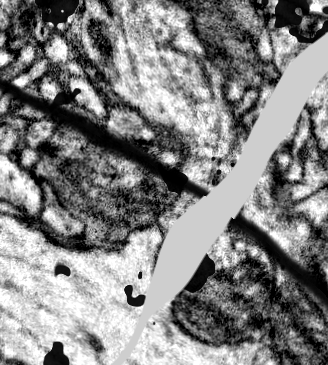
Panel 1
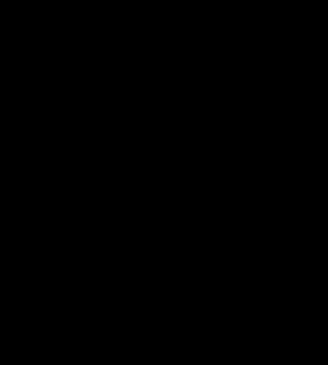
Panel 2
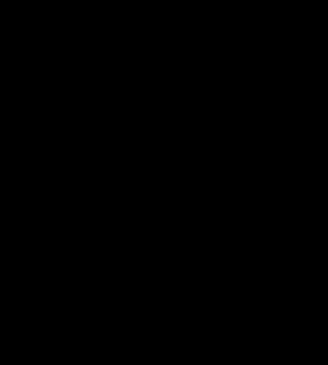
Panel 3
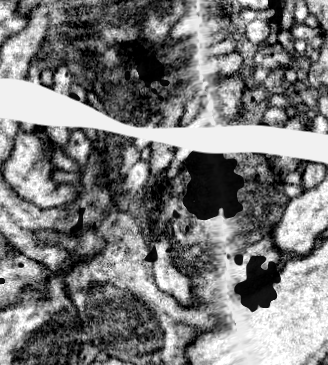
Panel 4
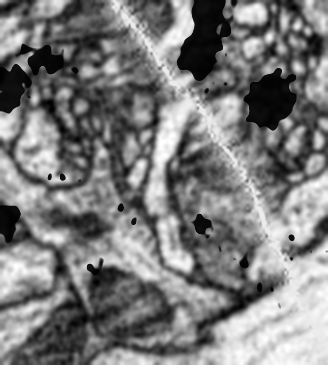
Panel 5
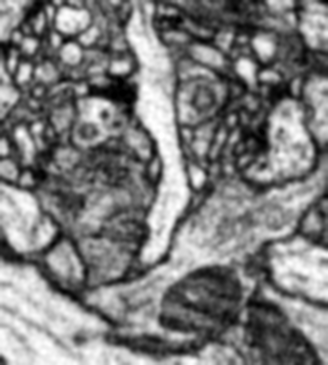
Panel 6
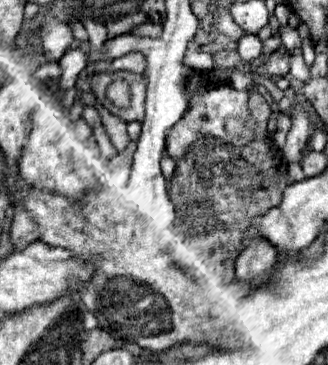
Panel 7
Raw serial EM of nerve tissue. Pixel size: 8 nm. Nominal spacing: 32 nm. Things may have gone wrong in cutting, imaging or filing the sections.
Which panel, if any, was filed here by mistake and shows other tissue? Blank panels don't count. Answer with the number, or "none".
none

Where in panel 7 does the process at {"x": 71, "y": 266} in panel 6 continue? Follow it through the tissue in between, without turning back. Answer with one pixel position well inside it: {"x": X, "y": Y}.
{"x": 260, "y": 257}

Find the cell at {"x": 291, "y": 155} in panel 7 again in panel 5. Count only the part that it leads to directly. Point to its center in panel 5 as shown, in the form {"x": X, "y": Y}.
{"x": 296, "y": 145}

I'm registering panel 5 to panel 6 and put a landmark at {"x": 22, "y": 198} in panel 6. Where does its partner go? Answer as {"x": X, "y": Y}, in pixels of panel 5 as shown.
{"x": 302, "y": 193}

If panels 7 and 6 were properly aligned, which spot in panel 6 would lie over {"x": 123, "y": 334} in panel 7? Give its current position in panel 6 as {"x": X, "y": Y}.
{"x": 211, "y": 327}

